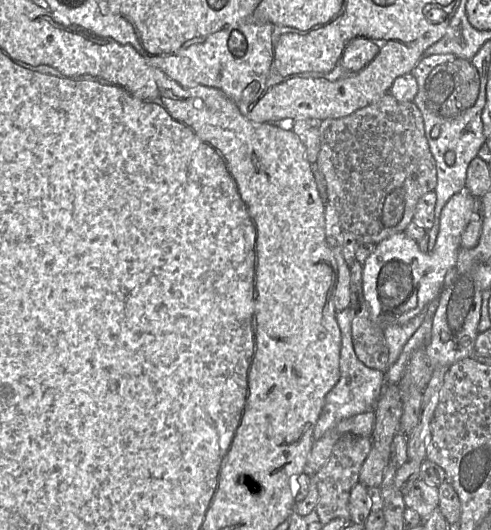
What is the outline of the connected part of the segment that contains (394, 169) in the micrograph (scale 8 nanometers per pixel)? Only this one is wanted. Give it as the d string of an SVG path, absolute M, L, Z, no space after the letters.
M387 93L379 100L358 109L348 116L325 119L317 122L317 124L320 137L320 150L316 163L312 165L317 166L325 178L328 195L327 203L332 204L337 211L342 231L352 233L359 243L372 243L376 245L394 234L404 232L409 223L413 221L416 205L420 198L426 193L434 191L437 184L436 163L425 137L422 113L416 104L413 101L400 102L390 93Z

